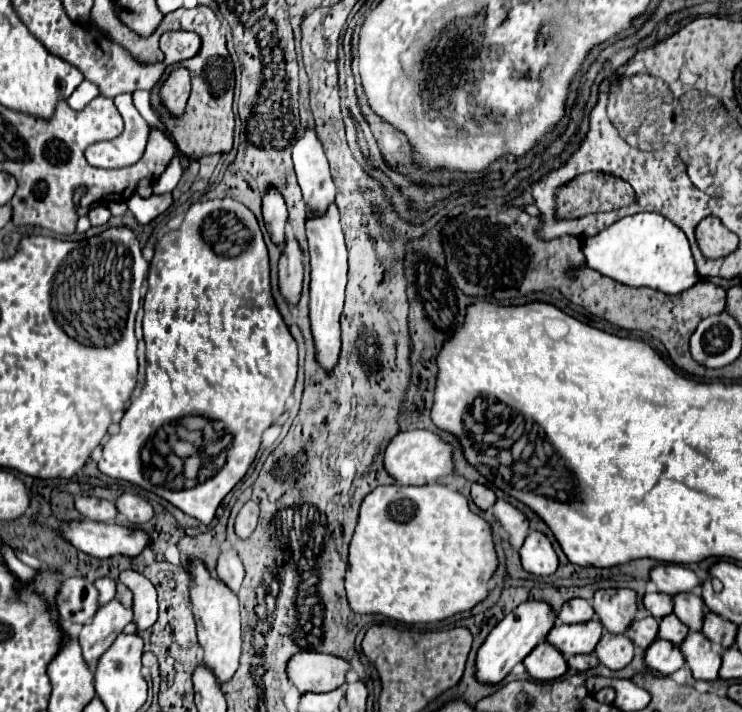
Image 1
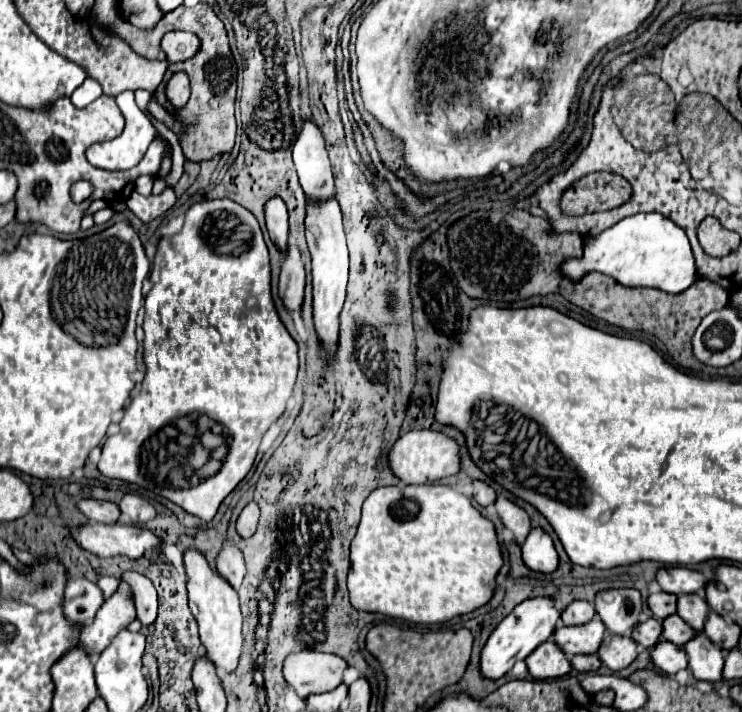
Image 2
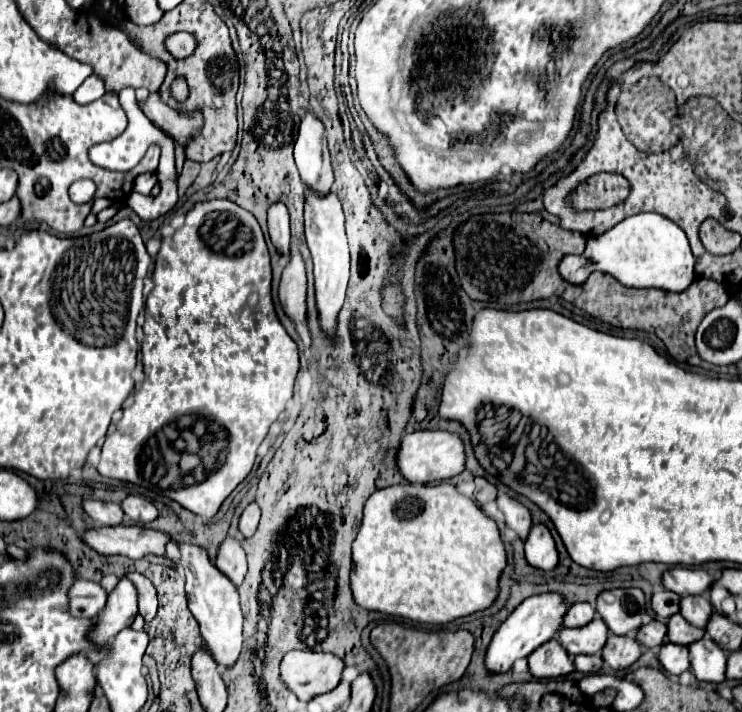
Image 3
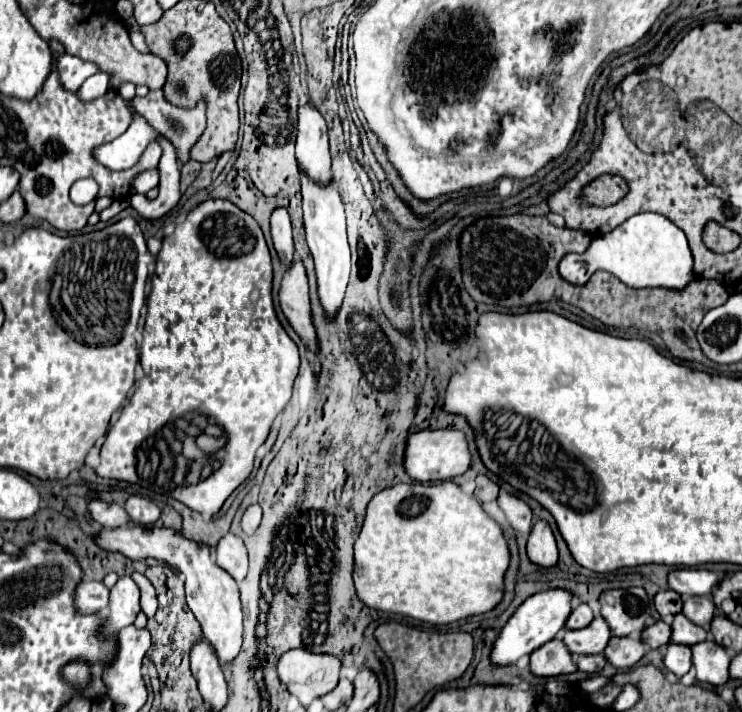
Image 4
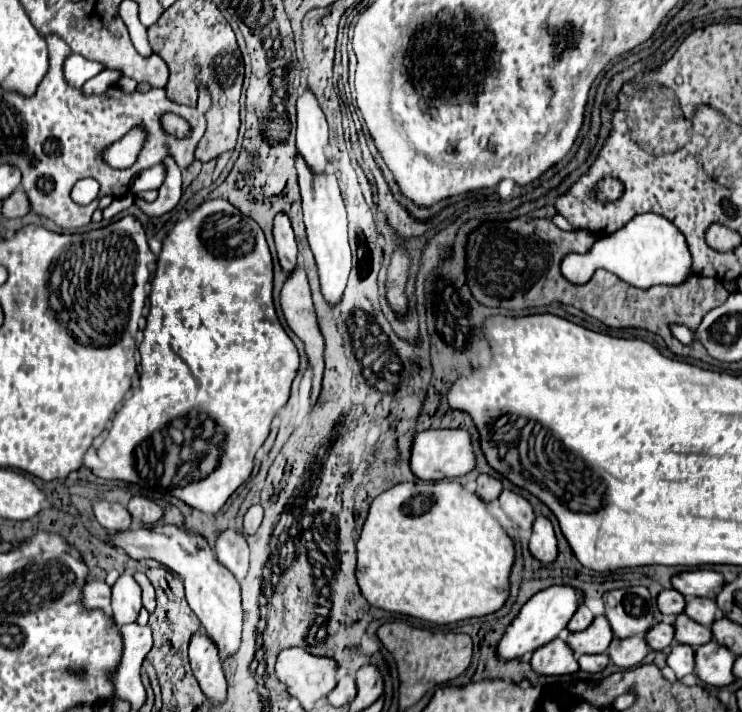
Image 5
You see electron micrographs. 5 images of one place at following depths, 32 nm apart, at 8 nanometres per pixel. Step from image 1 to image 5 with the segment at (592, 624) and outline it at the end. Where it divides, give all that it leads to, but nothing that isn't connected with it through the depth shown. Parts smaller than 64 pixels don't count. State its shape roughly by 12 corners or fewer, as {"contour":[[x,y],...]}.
{"contour":[[606,616],[570,634],[578,656],[606,652],[614,634]]}

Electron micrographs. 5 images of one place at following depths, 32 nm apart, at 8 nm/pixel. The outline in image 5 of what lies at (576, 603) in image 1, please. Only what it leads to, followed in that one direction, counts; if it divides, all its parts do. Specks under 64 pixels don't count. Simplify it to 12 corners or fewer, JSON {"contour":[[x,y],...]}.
{"contour":[[582,604],[568,622],[570,632],[586,630],[594,616]]}

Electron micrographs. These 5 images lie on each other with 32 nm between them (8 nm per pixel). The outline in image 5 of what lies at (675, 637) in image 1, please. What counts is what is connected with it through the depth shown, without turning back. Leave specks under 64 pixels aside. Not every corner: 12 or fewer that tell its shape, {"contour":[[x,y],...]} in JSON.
{"contour":[[686,614],[676,620],[676,640],[700,646],[712,640],[710,628]]}

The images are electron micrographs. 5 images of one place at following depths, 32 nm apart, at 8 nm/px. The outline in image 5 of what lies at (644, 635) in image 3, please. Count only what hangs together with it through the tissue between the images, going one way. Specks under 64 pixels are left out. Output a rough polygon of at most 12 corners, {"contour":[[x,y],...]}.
{"contour":[[656,624],[646,642],[652,650],[664,650],[674,640],[670,624]]}

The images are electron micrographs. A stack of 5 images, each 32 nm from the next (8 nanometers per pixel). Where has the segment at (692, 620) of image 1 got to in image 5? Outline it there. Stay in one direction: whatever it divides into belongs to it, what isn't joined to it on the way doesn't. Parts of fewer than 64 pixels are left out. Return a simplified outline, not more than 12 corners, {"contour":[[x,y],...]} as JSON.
{"contour":[[688,598],[684,614],[710,628],[720,616],[710,598]]}

